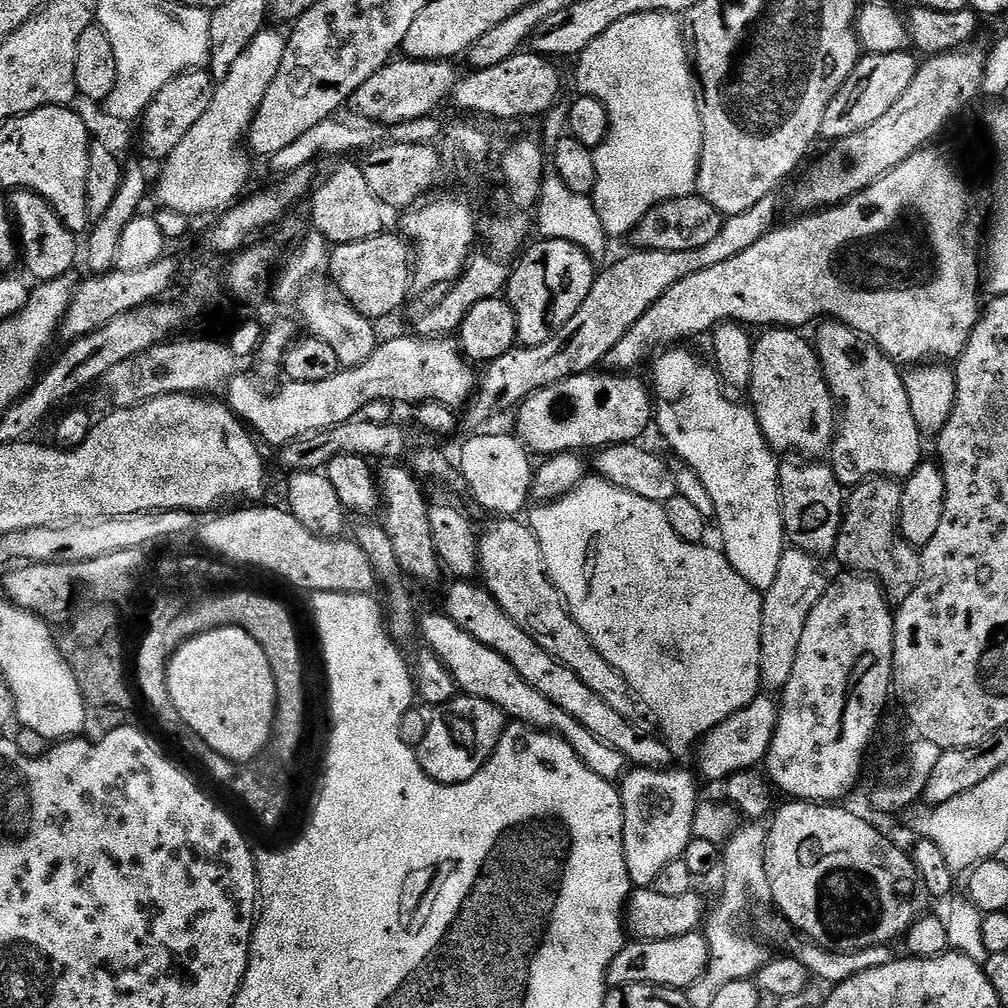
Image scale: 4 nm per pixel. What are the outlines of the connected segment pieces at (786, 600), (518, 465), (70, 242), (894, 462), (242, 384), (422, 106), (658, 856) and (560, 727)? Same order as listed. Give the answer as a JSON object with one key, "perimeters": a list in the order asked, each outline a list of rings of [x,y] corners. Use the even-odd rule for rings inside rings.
{"perimeters":[[[[791,546],[785,547],[782,562],[778,562],[778,578],[774,578],[774,586],[763,593],[764,605],[760,615],[760,682],[765,689],[769,688],[769,693],[783,693],[784,687],[790,682],[794,674],[794,658],[798,658],[798,642],[802,642],[802,630],[806,630],[806,618],[828,589],[830,580],[829,577],[824,577],[820,564],[821,561],[809,552]]],[[[472,434],[472,437],[469,438],[468,441],[465,442],[464,445],[460,448],[460,464],[458,460],[458,472],[461,472],[464,475],[464,480],[468,483],[468,488],[472,491],[472,496],[477,500],[478,503],[481,504],[482,507],[485,508],[488,512],[496,512],[497,517],[500,518],[516,518],[521,515],[520,511],[523,510],[524,507],[527,509],[530,504],[530,497],[532,495],[532,474],[534,471],[534,463],[532,464],[533,457],[530,455],[527,448],[524,447],[523,444],[520,443],[519,439],[515,435],[509,434],[509,436],[476,436],[480,434]]],[[[18,188],[9,191],[6,199],[12,223],[18,233],[18,244],[22,249],[22,264],[24,260],[33,281],[43,282],[69,275],[76,264],[77,233],[71,232],[53,208],[36,192]]],[[[824,322],[816,332],[814,347],[820,358],[820,368],[833,397],[842,405],[842,423],[830,449],[830,467],[841,484],[855,486],[874,476],[907,478],[922,463],[920,440],[922,434],[910,414],[910,398],[906,398],[906,386],[901,369],[889,360],[871,340],[865,340],[859,332],[839,322]]],[[[417,334],[409,335],[396,336],[385,344],[377,343],[374,354],[366,362],[333,370],[330,378],[322,378],[322,382],[284,382],[276,393],[267,392],[264,389],[267,387],[251,375],[237,374],[226,385],[226,403],[261,441],[264,439],[275,446],[350,422],[372,400],[401,400],[409,406],[433,400],[453,410],[463,409],[476,391],[478,376],[475,371],[472,373],[473,365],[461,352],[459,343],[452,338],[425,339]]],[[[521,50],[496,66],[468,70],[461,80],[456,80],[452,60],[393,58],[378,74],[370,74],[370,78],[358,86],[350,104],[356,107],[357,117],[373,124],[395,126],[432,116],[452,88],[452,100],[464,112],[485,112],[496,120],[516,120],[519,116],[540,118],[561,99],[560,76],[552,64],[555,63],[547,56]]],[[[633,767],[618,788],[624,807],[626,870],[636,888],[653,887],[658,873],[669,862],[681,859],[693,840],[692,827],[698,805],[696,780],[690,773],[676,767]]],[[[421,615],[418,620],[418,632],[422,640],[424,636],[425,642],[428,643],[427,651],[448,668],[457,689],[463,695],[477,696],[498,706],[505,717],[511,718],[517,724],[562,737],[574,750],[574,754],[582,758],[584,765],[594,770],[594,774],[598,774],[598,778],[616,782],[625,775],[629,767],[628,760],[622,754],[618,754],[614,746],[606,746],[602,738],[594,738],[594,734],[590,734],[590,730],[586,730],[586,726],[582,726],[578,718],[570,718],[570,714],[554,706],[554,702],[550,702],[546,694],[538,694],[538,690],[534,690],[530,682],[522,679],[518,670],[514,670],[514,666],[510,666],[510,662],[506,662],[502,654],[498,654],[498,650],[490,650],[490,646],[482,646],[478,638],[466,634],[466,630],[458,627],[449,616]]]]}

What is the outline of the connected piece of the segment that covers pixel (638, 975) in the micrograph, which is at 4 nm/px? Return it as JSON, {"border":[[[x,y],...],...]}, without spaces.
{"border":[[[697,930],[682,934],[678,938],[665,940],[636,940],[625,943],[624,949],[610,962],[608,967],[609,989],[635,984],[653,984],[663,988],[691,989],[692,985],[703,980],[708,971],[708,937]]]}

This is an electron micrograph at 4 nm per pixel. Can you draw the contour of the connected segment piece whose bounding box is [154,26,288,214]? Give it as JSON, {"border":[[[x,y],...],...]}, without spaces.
{"border":[[[276,26],[265,27],[253,38],[250,46],[242,50],[234,66],[230,66],[230,74],[215,85],[206,114],[194,122],[194,128],[163,161],[161,168],[164,169],[154,180],[155,203],[159,207],[185,214],[216,214],[229,207],[245,191],[249,156],[244,145],[246,133],[262,98],[266,98],[266,90],[270,90],[270,82],[274,82],[274,74],[278,74],[278,66],[282,66],[282,54],[286,54],[288,45],[287,35],[272,27]]]}

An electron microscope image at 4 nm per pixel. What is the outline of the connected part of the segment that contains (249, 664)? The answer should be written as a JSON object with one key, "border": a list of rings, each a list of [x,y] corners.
{"border":[[[215,628],[209,632],[197,632],[171,656],[168,661],[168,689],[178,714],[206,742],[228,760],[252,762],[268,747],[272,736],[272,724],[276,720],[276,691],[274,674],[270,674],[270,662],[254,638],[241,628]]]}

